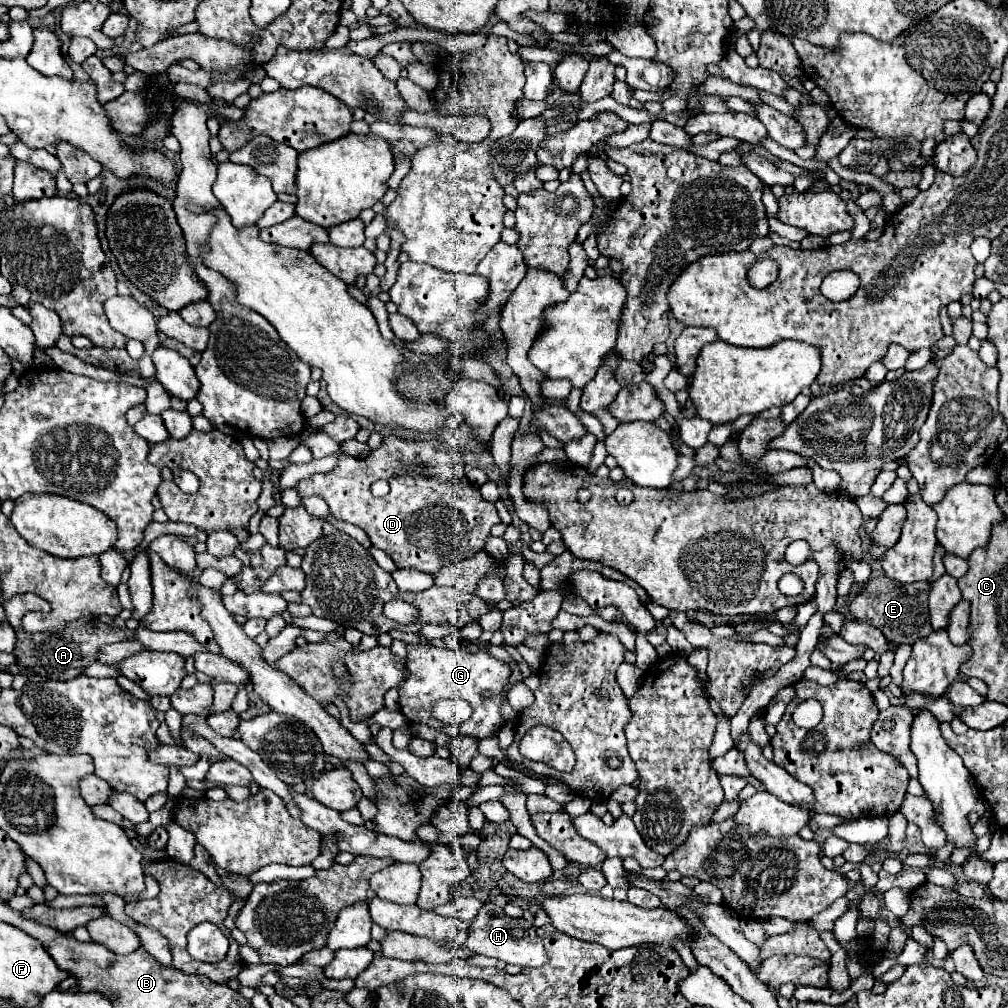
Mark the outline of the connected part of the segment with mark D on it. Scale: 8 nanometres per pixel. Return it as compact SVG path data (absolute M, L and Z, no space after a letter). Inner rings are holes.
M385 437L381 447L371 451L367 459L341 453L335 469L299 481L297 491L301 499L313 495L323 497L333 517L361 527L371 543L385 551L399 569L417 569L423 573L435 573L443 565L481 551L491 527L501 521L495 505L485 501L479 487L465 477L459 453L451 453L451 447L439 439L405 441L399 437ZM409 463L433 465L431 475L403 475L401 467ZM379 479L391 485L385 497L375 497L371 493L371 485Z

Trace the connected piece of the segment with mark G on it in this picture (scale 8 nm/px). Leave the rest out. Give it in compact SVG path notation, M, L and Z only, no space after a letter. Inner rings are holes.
M411 645L407 655L409 677L399 685L399 707L401 713L413 723L427 723L449 735L473 735L477 739L493 737L501 729L501 701L505 699L505 685L509 683L511 669L501 659L489 653L469 653L463 649L447 649L433 645ZM437 699L465 699L473 707L469 721L461 725L447 725L431 715L431 703Z

